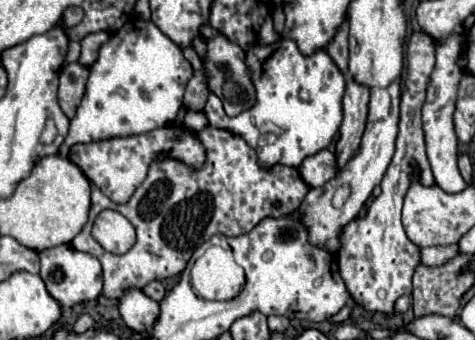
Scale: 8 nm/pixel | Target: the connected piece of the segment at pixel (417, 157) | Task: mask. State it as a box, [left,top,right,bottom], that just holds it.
[338,32,436,314]

